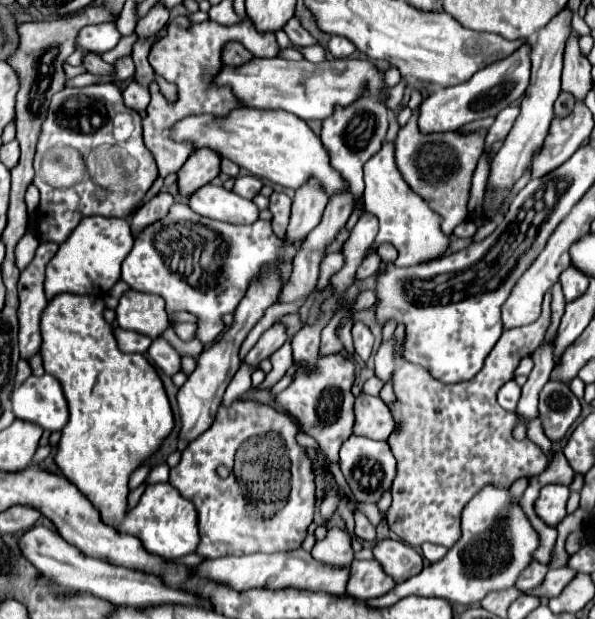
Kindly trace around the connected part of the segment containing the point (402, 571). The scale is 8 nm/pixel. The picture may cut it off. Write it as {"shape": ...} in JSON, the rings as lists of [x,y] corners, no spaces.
{"shape":[[[384,539],[374,547],[374,559],[382,565],[382,569],[396,581],[402,583],[422,571],[422,557],[416,549],[402,541]]]}

